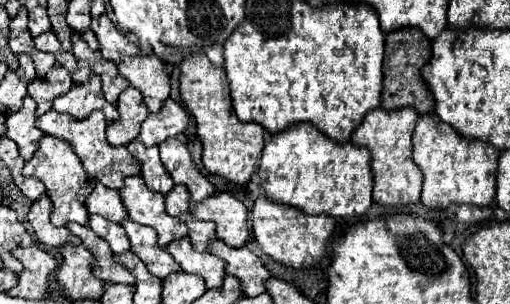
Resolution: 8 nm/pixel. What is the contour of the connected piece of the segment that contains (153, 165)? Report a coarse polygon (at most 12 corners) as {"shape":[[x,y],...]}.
{"shape":[[141,140],[127,150],[141,162],[141,176],[151,190],[167,194],[173,180],[159,160],[157,146]]}

